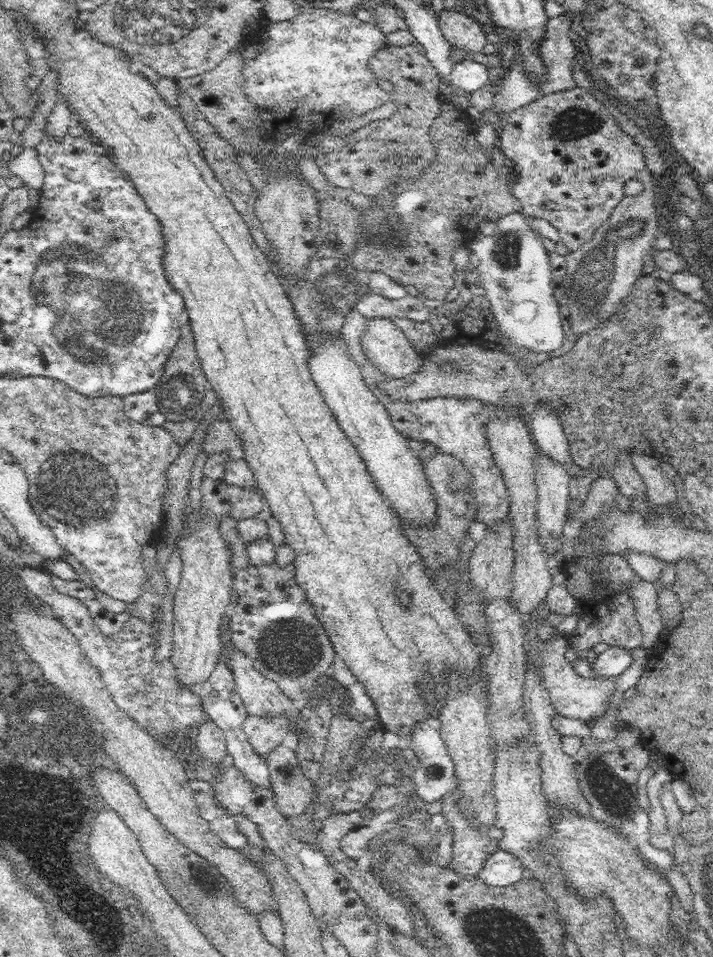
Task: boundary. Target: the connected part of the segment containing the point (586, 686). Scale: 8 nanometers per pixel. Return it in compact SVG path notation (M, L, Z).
M558 632L556 638L544 642L544 648L540 652L542 660L538 666L540 667L540 677L550 693L550 703L556 709L557 714L581 720L584 725L593 725L609 710L610 700L616 692L616 681L613 678L604 680L600 677L585 678L578 675L574 667L568 663L570 656L568 644L568 636L562 632Z

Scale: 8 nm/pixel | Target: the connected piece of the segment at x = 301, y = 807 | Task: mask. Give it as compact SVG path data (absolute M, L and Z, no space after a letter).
M290 732L266 757L275 805L285 817L298 816L307 811L315 794L314 784L304 775L298 763L296 750L297 737Z

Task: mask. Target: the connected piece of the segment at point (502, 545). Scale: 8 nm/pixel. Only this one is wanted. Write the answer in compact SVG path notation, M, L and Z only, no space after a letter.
M508 515L498 524L498 532L492 528L486 530L482 542L476 544L469 560L470 581L476 589L482 589L482 595L486 597L488 604L497 598L508 599L512 594L512 568L514 568L515 558L512 536L514 536L513 519Z

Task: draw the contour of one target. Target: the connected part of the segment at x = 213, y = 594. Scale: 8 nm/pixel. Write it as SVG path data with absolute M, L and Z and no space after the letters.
M203 478L202 484L200 484L200 491L202 493L202 507L200 508L198 520L200 528L190 534L184 542L177 544L181 553L182 571L173 603L173 646L169 661L177 672L175 676L177 682L179 682L181 688L186 690L189 690L190 686L194 686L194 684L200 684L208 680L216 666L216 662L220 660L223 649L222 640L220 639L220 626L222 626L222 621L226 616L224 610L230 603L230 591L233 586L232 559L230 559L230 551L228 551L230 547L224 543L220 529L218 529L222 516L230 516L230 510L232 510L232 503L230 503L230 497L228 497L228 484L223 479Z

